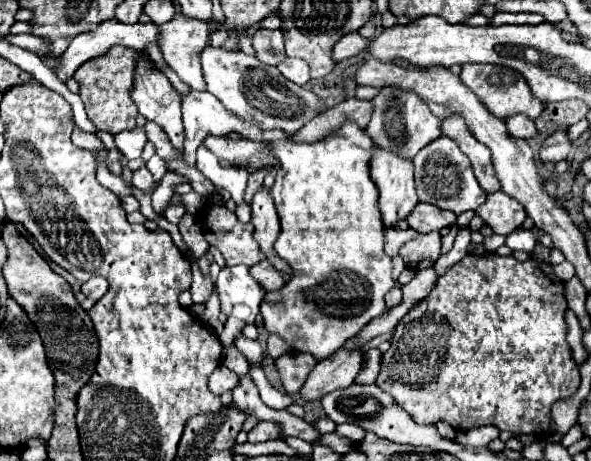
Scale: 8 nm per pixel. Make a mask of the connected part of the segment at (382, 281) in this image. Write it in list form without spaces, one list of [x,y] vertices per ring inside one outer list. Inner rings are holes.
[[[191,90],[187,96],[181,98],[183,124],[187,136],[183,160],[189,166],[195,164],[195,150],[209,134],[227,136],[231,132],[237,132],[239,136],[253,142],[263,142],[273,150],[279,162],[279,172],[275,176],[271,196],[275,200],[275,208],[281,220],[281,234],[275,242],[275,250],[293,268],[293,278],[283,286],[283,290],[267,294],[261,314],[267,332],[279,334],[295,350],[309,352],[317,360],[331,356],[339,346],[353,338],[369,320],[383,314],[383,298],[395,286],[395,280],[391,278],[391,258],[383,252],[383,220],[377,206],[379,194],[377,186],[369,176],[369,164],[375,150],[371,136],[365,130],[361,130],[355,122],[343,122],[339,130],[315,144],[295,142],[283,130],[259,130],[259,126],[251,126],[251,122],[235,118],[235,114],[225,110],[225,106],[217,102],[217,98],[209,92]]]

